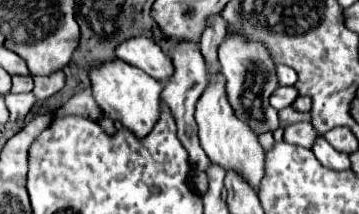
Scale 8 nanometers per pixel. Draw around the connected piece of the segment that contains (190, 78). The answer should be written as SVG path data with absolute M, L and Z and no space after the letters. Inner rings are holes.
M180 41L174 49L174 53L170 55L172 65L174 65L174 73L170 75L168 83L164 85L162 91L162 101L168 103L168 107L172 109L174 121L178 125L178 139L184 143L186 151L190 153L190 163L198 169L198 171L206 171L210 159L208 155L204 155L204 149L200 147L198 141L198 131L196 131L196 121L194 121L194 107L196 107L196 99L200 99L200 95L204 93L206 85L208 85L208 71L206 71L206 61L204 55L200 53L200 45L196 41Z

